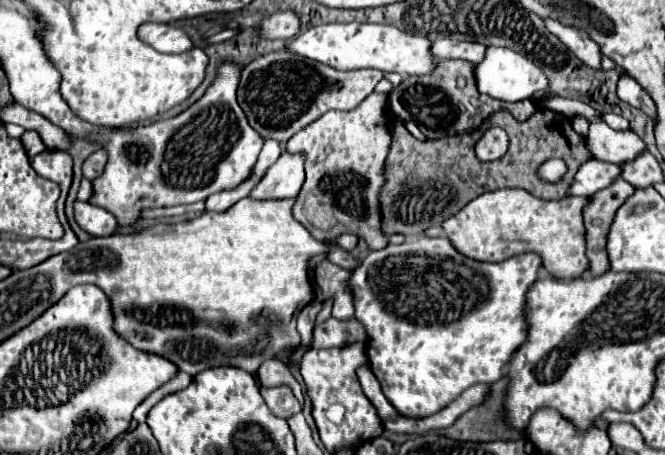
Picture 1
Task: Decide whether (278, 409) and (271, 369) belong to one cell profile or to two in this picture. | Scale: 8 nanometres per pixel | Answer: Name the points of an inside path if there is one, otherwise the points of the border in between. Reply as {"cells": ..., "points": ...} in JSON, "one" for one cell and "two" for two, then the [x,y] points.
{"cells":"two","points":[[263,387],[273,388],[276,386],[286,385],[287,387],[289,387],[289,389],[291,389],[295,397],[297,397],[303,409]]}

